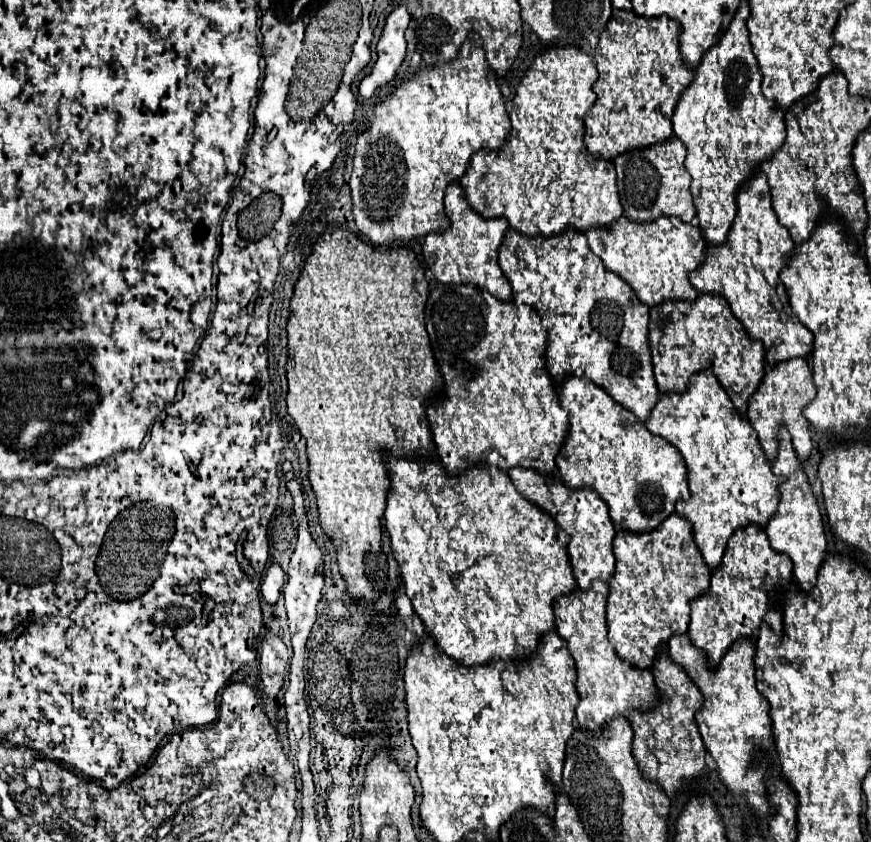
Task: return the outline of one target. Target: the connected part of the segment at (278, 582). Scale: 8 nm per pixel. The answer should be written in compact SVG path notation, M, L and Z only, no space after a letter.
M272 563L268 567L268 571L266 571L266 575L264 575L264 581L262 581L262 597L264 597L264 601L274 605L278 601L278 595L280 595L286 581L288 581L288 577L282 571L282 567Z

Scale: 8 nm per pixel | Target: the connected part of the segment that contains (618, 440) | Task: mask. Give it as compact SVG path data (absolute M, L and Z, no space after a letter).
M566 377L562 383L556 383L556 393L560 407L568 413L568 435L562 443L560 453L556 455L556 465L562 483L568 489L592 487L608 505L610 517L616 529L624 531L652 531L658 527L668 515L674 513L674 503L678 499L690 499L688 481L686 481L686 465L680 451L668 443L666 439L652 435L646 425L632 415L622 405L614 403L602 387L584 377Z

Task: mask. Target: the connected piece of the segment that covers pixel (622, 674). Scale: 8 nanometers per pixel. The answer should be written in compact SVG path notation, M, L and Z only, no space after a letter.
M594 581L590 589L576 589L568 595L560 595L554 599L554 615L556 629L566 639L568 649L576 661L576 691L580 695L580 703L576 707L576 719L582 729L592 733L602 731L602 725L610 721L614 715L626 715L632 709L646 709L656 701L656 685L654 677L648 669L638 669L630 661L618 657L616 649L608 641L606 629L606 599L608 585L604 581Z

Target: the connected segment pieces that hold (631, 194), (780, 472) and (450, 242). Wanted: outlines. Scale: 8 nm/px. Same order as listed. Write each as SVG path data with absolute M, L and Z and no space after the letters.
M676 135L666 139L666 143L630 149L618 155L614 159L614 167L618 173L618 191L620 203L624 207L624 217L630 221L652 221L660 215L672 215L690 223L696 215L696 209L690 195L690 175L684 171L684 157L686 147Z
M782 427L778 431L778 455L772 463L772 471L778 479L786 479L786 481L782 481L778 485L780 503L778 503L778 509L772 515L770 523L766 525L766 535L768 535L774 551L786 553L792 559L796 583L800 585L800 589L806 591L812 587L812 583L818 575L818 565L822 565L822 561L826 557L826 535L824 535L824 523L822 523L822 515L820 515L816 497L812 493L810 483L806 481L806 475L794 453L790 433L786 427Z
M450 181L444 195L444 211L450 219L450 227L440 233L428 233L424 237L422 255L426 265L432 269L438 283L444 285L460 285L460 283L472 283L482 289L488 289L498 299L506 301L512 297L512 289L508 279L502 275L502 269L498 267L498 247L504 239L504 233L508 231L508 223L504 217L484 219L480 213L476 213L470 203L466 201L464 189L460 187L460 181Z

